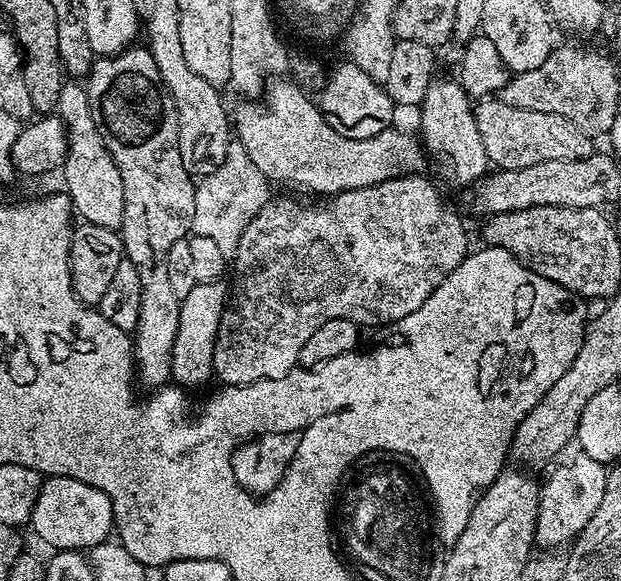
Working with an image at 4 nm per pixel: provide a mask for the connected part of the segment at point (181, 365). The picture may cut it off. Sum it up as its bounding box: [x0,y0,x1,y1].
[171,282,223,389]

